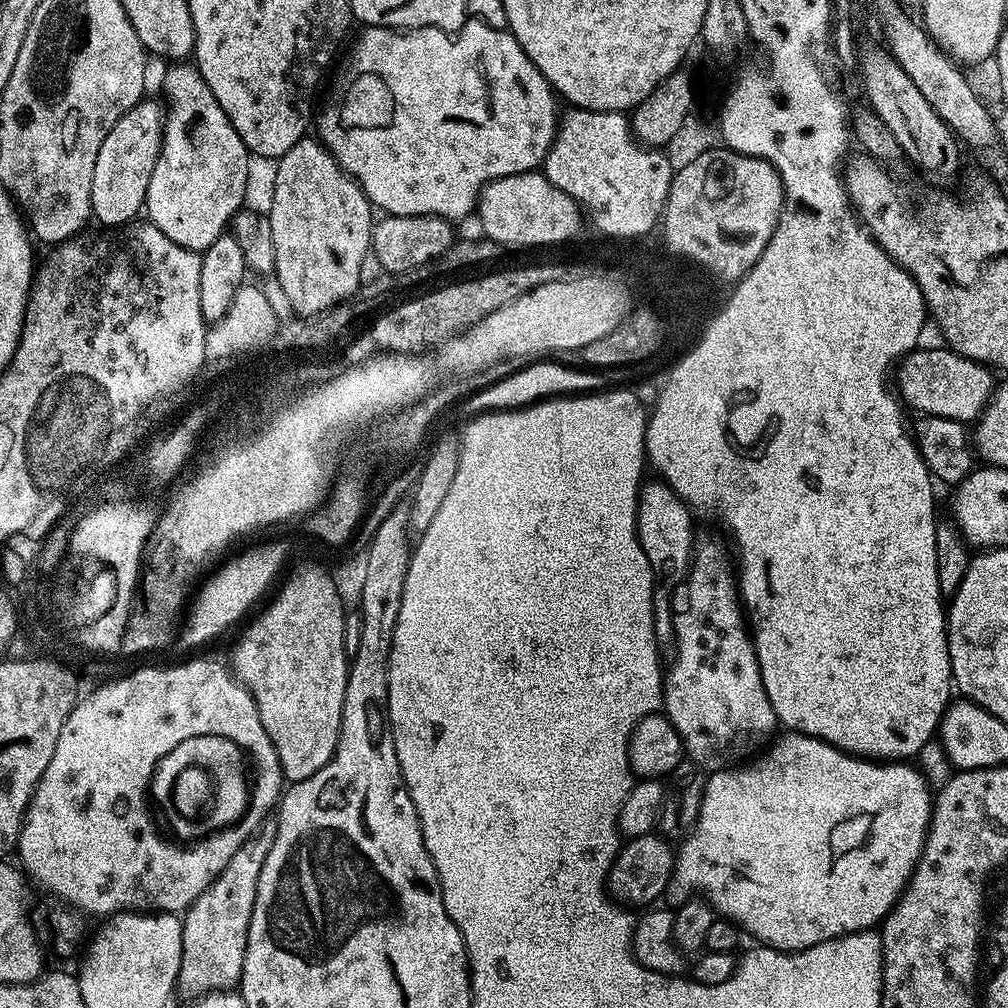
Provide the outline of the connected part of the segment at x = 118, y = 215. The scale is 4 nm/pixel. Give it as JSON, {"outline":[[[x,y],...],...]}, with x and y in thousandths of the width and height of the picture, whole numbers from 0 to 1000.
{"outline":[[[144,97],[134,103],[113,125],[109,125],[109,133],[101,140],[101,146],[97,148],[97,158],[93,161],[93,177],[89,180],[89,204],[94,221],[108,222],[108,227],[115,228],[120,224],[126,224],[140,213],[145,196],[145,185],[149,185],[149,173],[153,173],[153,163],[157,161],[159,146],[163,140],[163,116],[165,107],[158,98]]]}

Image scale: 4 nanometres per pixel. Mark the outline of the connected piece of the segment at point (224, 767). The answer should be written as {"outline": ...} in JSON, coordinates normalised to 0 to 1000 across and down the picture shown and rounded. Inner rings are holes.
{"outline":[[[204,728],[203,730],[192,729],[191,732],[182,733],[168,748],[165,748],[155,758],[154,768],[148,778],[148,787],[165,797],[171,792],[172,780],[177,774],[177,770],[188,761],[199,761],[207,766],[212,779],[213,790],[205,801],[203,810],[187,812],[182,809],[172,807],[171,821],[172,828],[183,835],[189,835],[197,832],[201,828],[207,828],[211,824],[219,821],[227,821],[237,816],[246,805],[249,795],[248,774],[244,772],[242,764],[242,754],[244,758],[244,748],[234,735],[220,731],[220,729]]]}

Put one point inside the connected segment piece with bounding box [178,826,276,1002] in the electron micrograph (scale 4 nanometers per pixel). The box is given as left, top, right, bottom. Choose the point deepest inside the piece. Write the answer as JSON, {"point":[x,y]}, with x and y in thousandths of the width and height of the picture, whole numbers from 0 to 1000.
{"point":[214,919]}

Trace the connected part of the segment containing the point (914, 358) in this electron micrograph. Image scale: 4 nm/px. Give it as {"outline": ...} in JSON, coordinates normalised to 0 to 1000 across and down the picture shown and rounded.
{"outline":[[[939,343],[917,344],[910,344],[909,348],[902,349],[892,358],[893,385],[891,384],[891,389],[896,400],[902,406],[904,406],[903,404],[910,405],[910,410],[913,411],[934,413],[953,419],[967,418],[984,396],[986,390],[985,366],[981,362],[971,361],[969,357],[963,357],[954,351],[945,349]]]}

